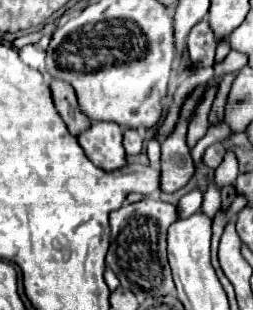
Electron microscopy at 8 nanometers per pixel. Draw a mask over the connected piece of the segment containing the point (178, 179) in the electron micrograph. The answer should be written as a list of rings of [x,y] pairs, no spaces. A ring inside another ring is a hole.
[[[199,86],[185,100],[177,128],[173,130],[173,134],[169,134],[161,142],[161,190],[163,192],[175,192],[175,190],[183,188],[195,172],[189,148],[183,148],[183,136],[185,136],[187,124],[189,124],[187,118],[191,114],[197,98],[201,96],[201,92],[203,92],[203,86]]]

